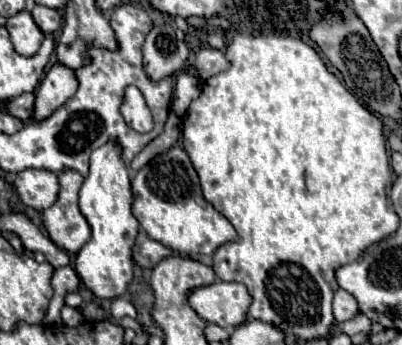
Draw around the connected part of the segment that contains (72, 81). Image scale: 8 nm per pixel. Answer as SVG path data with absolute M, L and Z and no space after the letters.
M54 63L36 91L34 117L36 119L48 117L54 109L62 107L76 93L76 89L78 89L76 71L62 65L62 63Z

